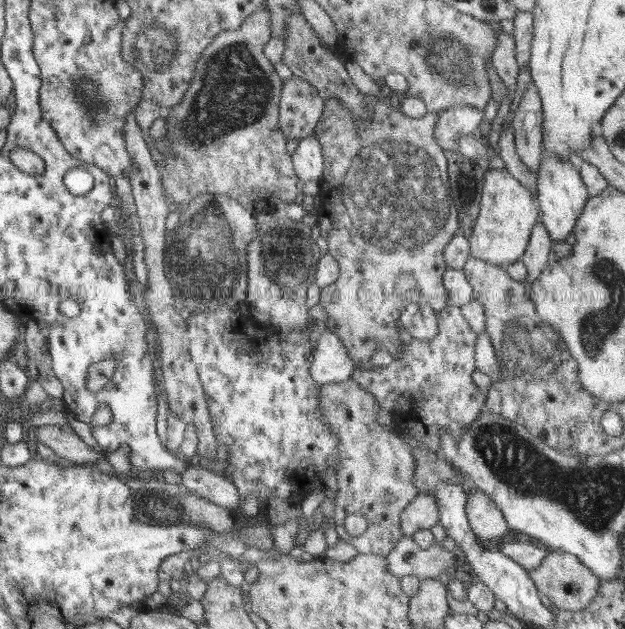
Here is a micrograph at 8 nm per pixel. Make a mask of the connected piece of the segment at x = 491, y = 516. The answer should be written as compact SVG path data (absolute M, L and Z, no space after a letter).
M483 490L471 491L466 512L471 527L485 546L490 547L495 540L512 532L503 512Z

